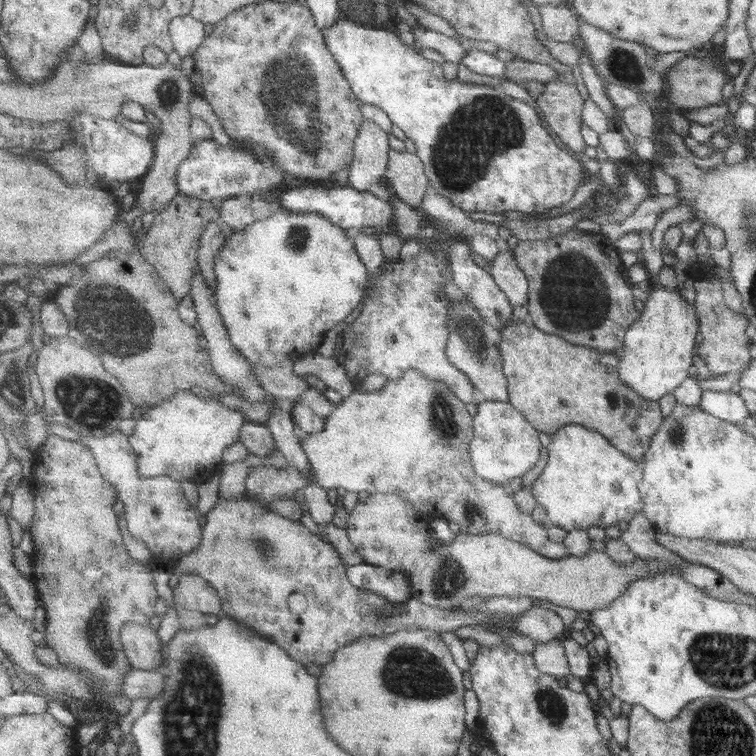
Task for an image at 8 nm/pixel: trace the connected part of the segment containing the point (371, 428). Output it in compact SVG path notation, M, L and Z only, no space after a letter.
M407 370L398 380L388 380L380 391L355 391L326 418L324 432L301 435L313 477L325 490L344 488L356 493L399 494L417 506L417 511L439 512L450 523L459 525L460 532L472 535L499 533L525 543L545 558L567 557L568 549L562 543L550 540L544 526L533 522L533 516L520 510L506 486L477 474L469 453L475 431L474 416L467 412L465 404L445 382L430 380L416 370Z

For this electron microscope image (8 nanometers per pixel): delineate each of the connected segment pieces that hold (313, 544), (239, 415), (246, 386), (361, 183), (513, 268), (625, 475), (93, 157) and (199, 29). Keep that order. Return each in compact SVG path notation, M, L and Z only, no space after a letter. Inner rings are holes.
M248 495L225 499L220 497L211 513L204 517L204 536L197 550L180 558L174 567L174 574L180 577L183 573L195 573L207 579L220 594L222 610L225 614L247 622L257 632L269 636L279 646L285 646L294 660L319 664L321 666L333 662L337 650L351 644L363 636L357 636L357 628L361 624L361 632L367 635L384 635L401 630L429 629L437 632L454 632L459 626L487 624L491 619L513 619L521 613L537 605L533 597L490 597L476 601L469 607L444 609L421 602L411 597L407 602L396 603L385 599L375 591L353 585L349 579L347 564L332 543L325 542L299 521L276 514L272 508L265 508L259 502L247 500ZM293 594L303 594L308 603L306 609L299 614L289 610L289 598Z
M179 390L175 397L171 400L163 401L157 407L150 409L147 413L147 416L143 416L145 420L141 420L139 424L137 424L137 430L131 436L129 436L128 440L134 449L134 453L136 456L136 462L139 464L139 474L143 476L143 478L153 478L153 477L171 477L173 479L177 479L178 481L189 479L195 483L203 482L208 477L211 477L215 472L217 472L224 462L224 453L225 450L228 449L229 446L233 444L240 443L241 430L243 426L249 421L246 418L244 412L240 412L239 410L232 410L232 408L228 408L221 400L219 400L219 394L211 393L211 398L207 400L207 398L199 398L197 394L192 394L191 392L184 392L183 390Z
M201 270L195 272L193 276L193 284L191 284L191 292L189 294L195 301L195 309L198 314L198 324L202 328L202 334L207 340L207 349L210 351L213 369L220 378L230 386L236 388L237 393L247 398L250 402L275 402L276 398L269 395L258 382L256 376L252 374L253 364L248 358L241 353L241 350L235 346L229 337L229 331L225 327L225 321L221 317L219 307L216 303L216 292L211 290L211 286L207 284L207 280L203 278Z
M364 119L355 140L350 174L344 182L359 191L367 191L375 182L384 182L388 162L389 136L373 120Z
M513 250L500 251L493 260L490 273L513 306L528 306L530 284L526 274L519 268Z
M564 425L550 436L547 446L547 461L541 474L533 481L533 507L541 505L545 511L546 523L564 531L573 529L586 531L591 526L601 529L612 525L624 525L642 511L642 498L637 483L642 477L639 462L625 457L594 430L578 425Z
M81 112L77 119L83 126L81 144L86 149L91 167L99 174L99 178L107 183L113 181L128 183L149 173L156 157L153 137L143 138L117 122L115 118L105 119L95 114Z
M178 16L171 21L170 36L175 44L177 54L187 56L194 52L205 41L205 26L193 16Z

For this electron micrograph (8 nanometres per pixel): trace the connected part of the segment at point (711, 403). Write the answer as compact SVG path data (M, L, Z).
M702 390L697 406L720 420L738 425L749 416L743 400L738 394L733 394L730 391Z

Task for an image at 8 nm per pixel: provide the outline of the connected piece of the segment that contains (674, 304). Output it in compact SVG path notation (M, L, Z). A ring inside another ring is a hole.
M649 281L647 299L643 311L635 322L625 329L621 356L617 370L621 382L629 386L638 396L659 402L688 375L695 336L698 332L698 318L695 307L689 305L680 293L664 290L655 281Z

